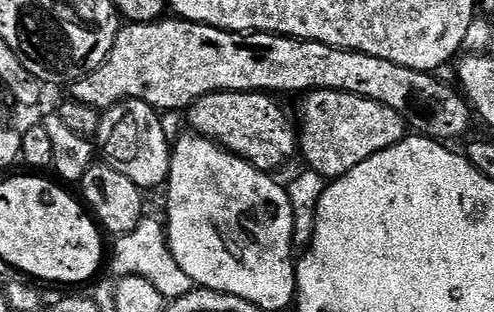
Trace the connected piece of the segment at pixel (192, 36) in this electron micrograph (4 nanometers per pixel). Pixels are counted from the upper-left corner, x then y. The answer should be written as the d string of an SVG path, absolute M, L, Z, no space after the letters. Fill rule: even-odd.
M166 17L157 23L130 23L123 26L118 32L116 41L108 53L108 57L92 73L88 73L82 79L77 79L69 84L69 98L76 103L83 103L94 108L99 113L106 112L109 107L114 107L122 103L125 99L135 99L144 101L150 107L159 113L165 111L178 111L189 108L191 103L196 102L200 97L211 95L217 91L261 91L263 93L279 93L278 91L298 91L305 93L307 91L339 91L340 93L352 93L356 97L368 97L368 101L380 101L380 105L388 105L388 109L396 109L400 117L406 122L407 128L411 132L417 133L428 139L437 139L439 141L451 141L458 139L461 135L466 135L470 131L470 119L472 120L472 108L466 102L461 90L455 89L449 82L441 81L437 74L428 71L417 71L408 69L404 65L396 65L396 61L384 61L384 57L372 57L368 53L359 51L349 51L340 49L332 45L323 43L313 43L307 39L291 39L289 35L267 35L265 33L239 33L236 31L222 31L218 27L209 27L203 23L188 23L184 19L177 17Z

